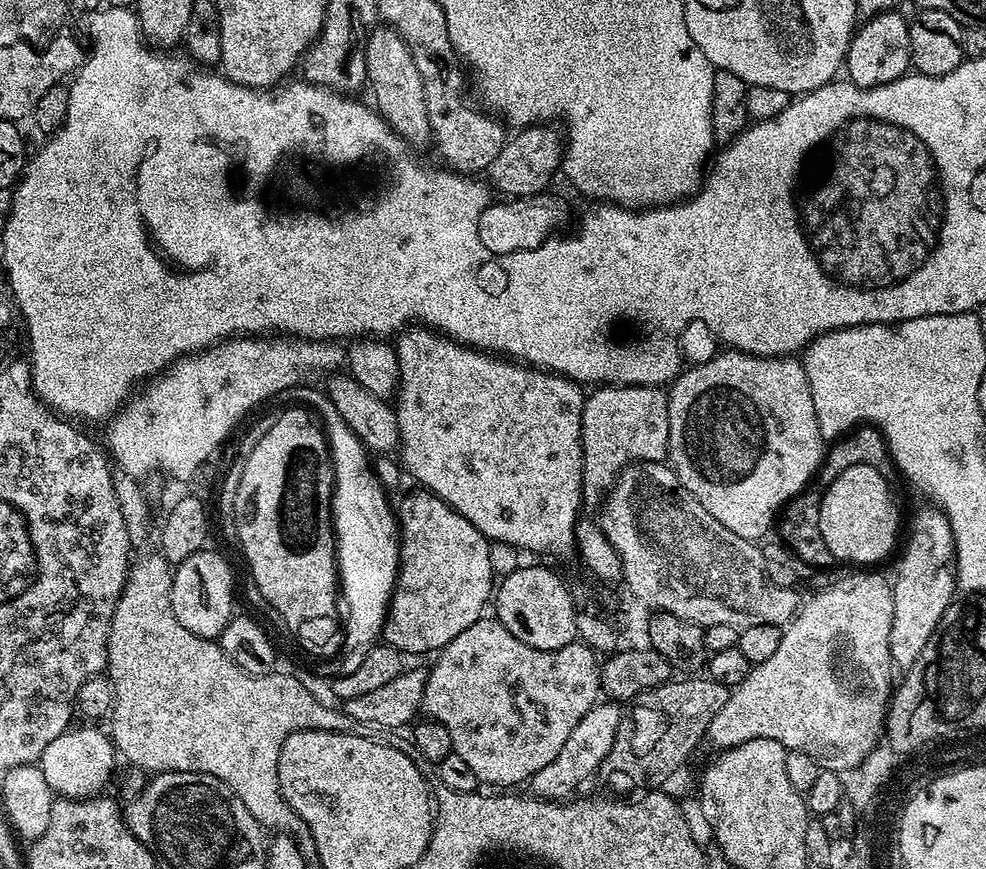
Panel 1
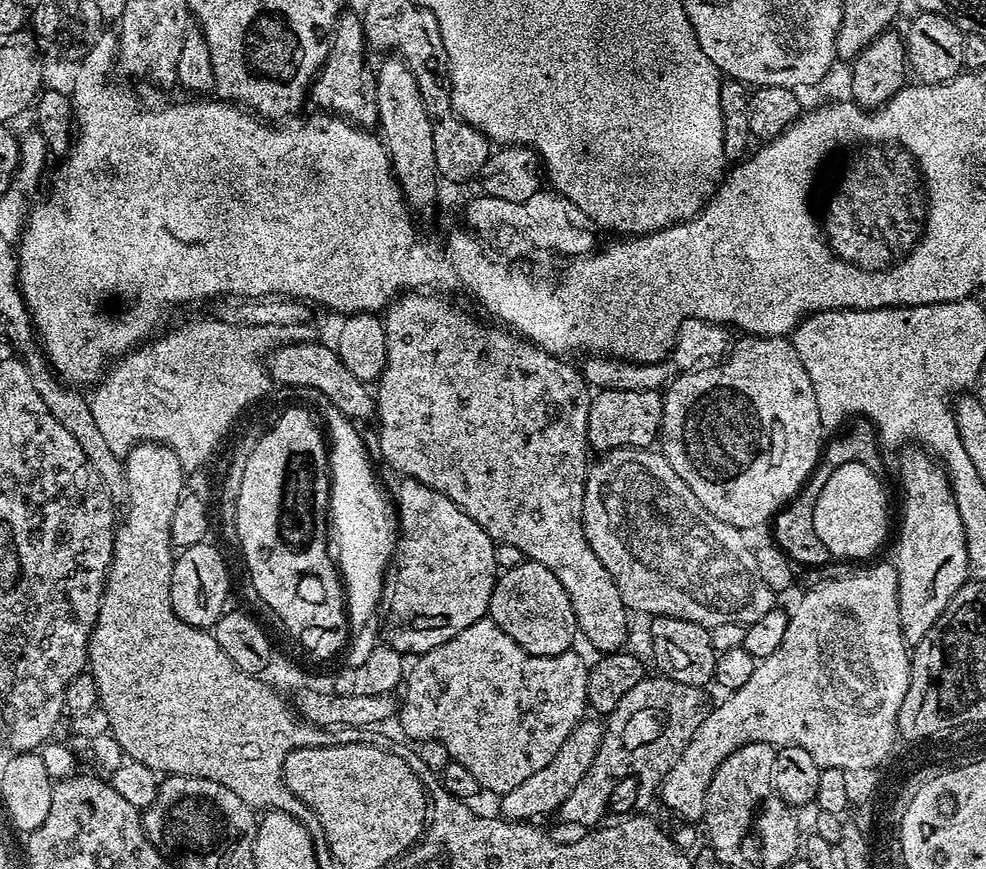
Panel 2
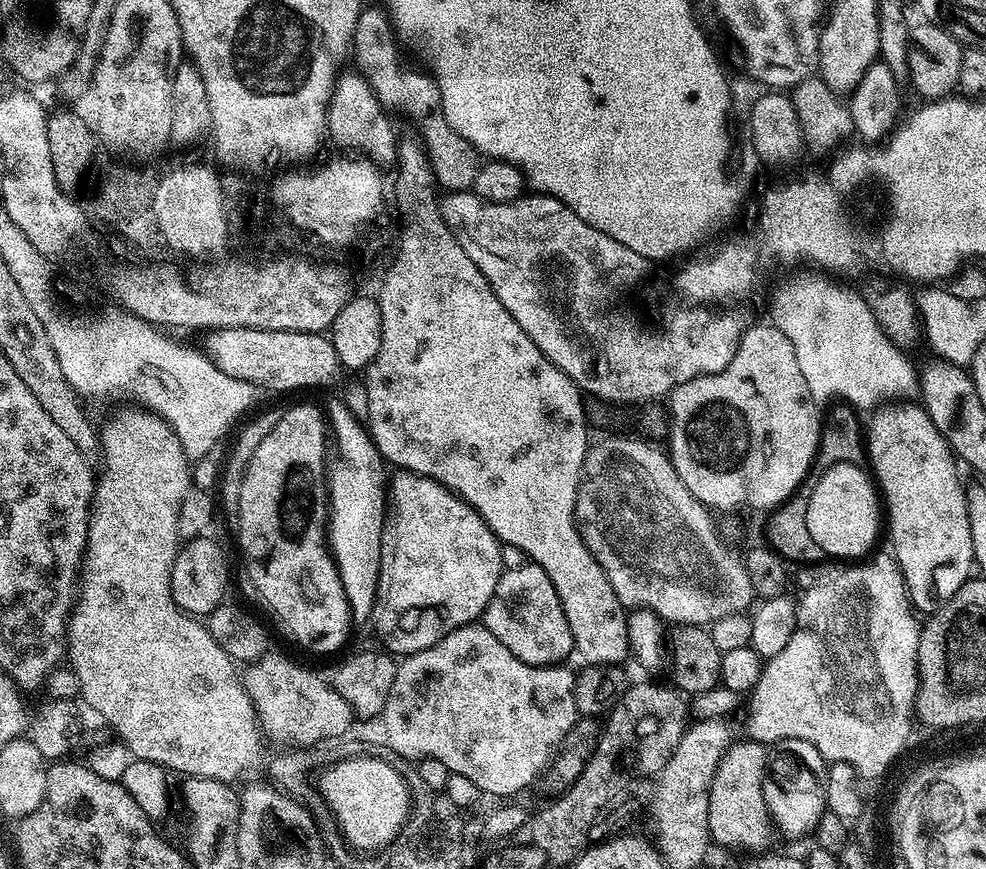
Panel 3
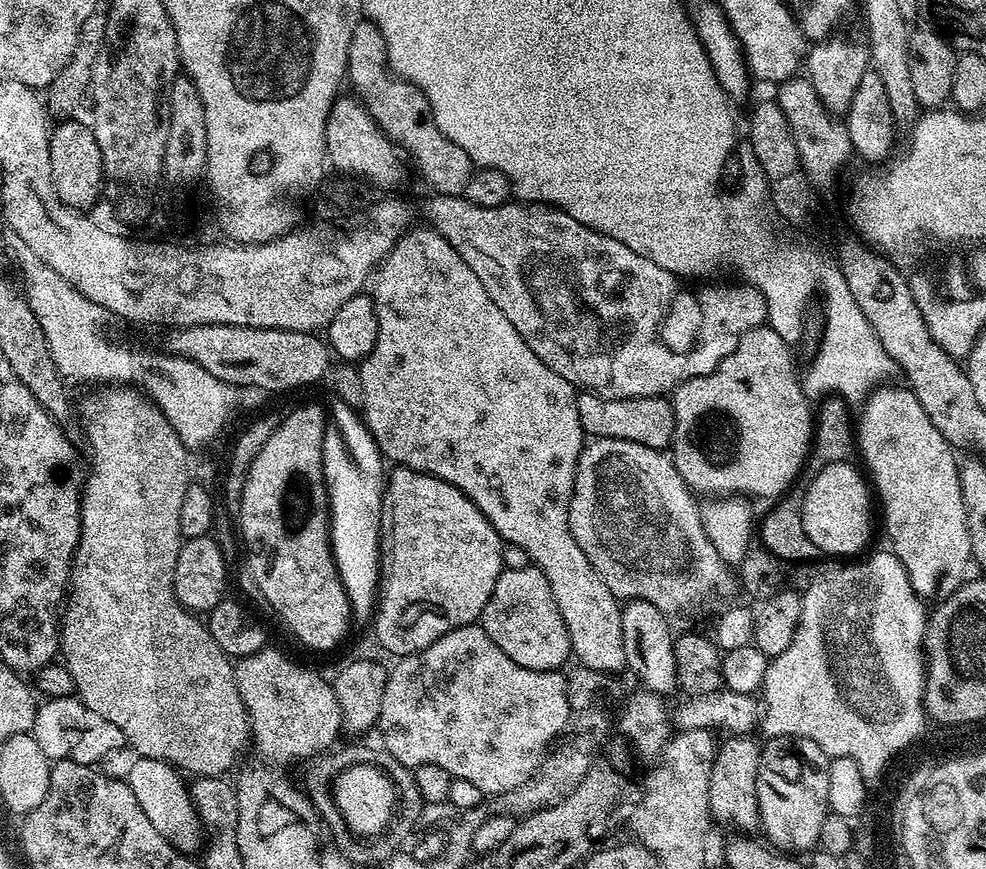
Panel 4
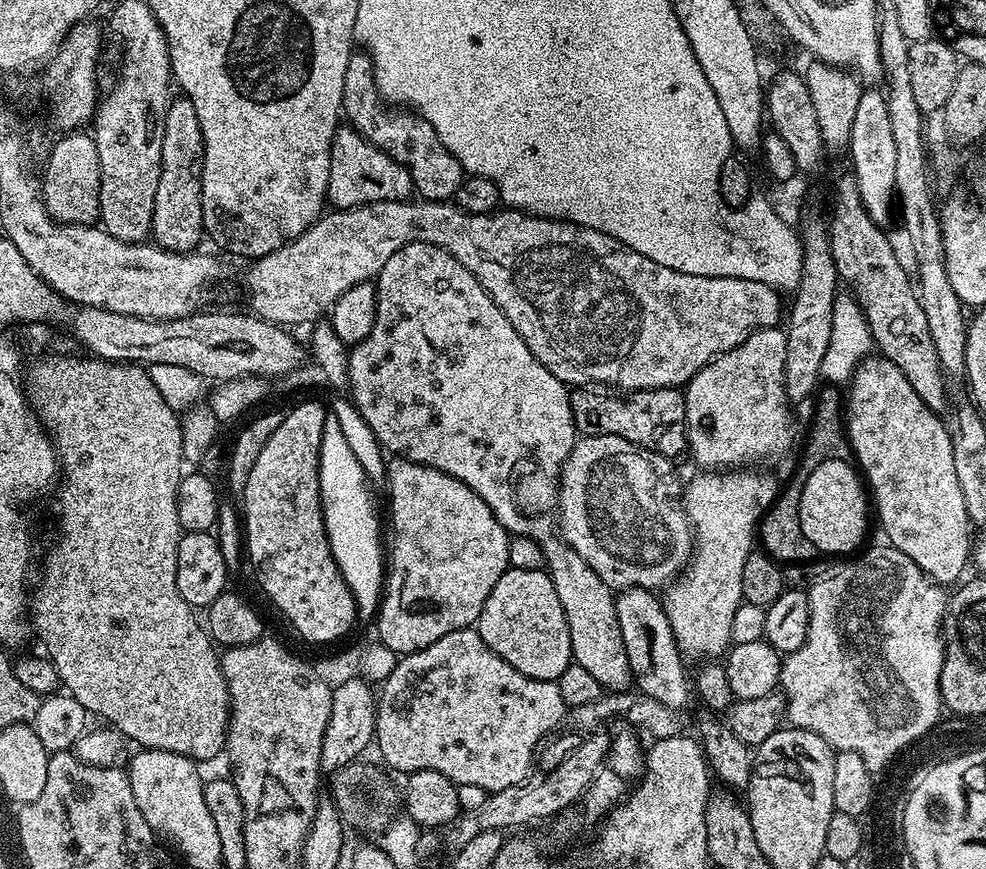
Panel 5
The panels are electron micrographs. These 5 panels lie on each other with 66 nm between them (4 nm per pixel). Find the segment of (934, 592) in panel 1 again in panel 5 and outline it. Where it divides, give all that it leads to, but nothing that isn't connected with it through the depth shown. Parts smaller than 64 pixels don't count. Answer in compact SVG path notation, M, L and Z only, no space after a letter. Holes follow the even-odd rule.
M869 354L865 356L856 365L856 372L852 376L850 387L852 389L846 392L848 440L852 444L855 463L866 481L867 487L870 489L870 496L874 501L875 515L876 512L880 515L880 524L884 527L885 534L888 535L887 543L891 547L902 550L902 554L906 554L906 558L913 560L937 584L949 586L948 584L953 583L952 585L955 585L965 575L965 573L963 574L964 567L969 567L970 564L970 536L968 540L970 525L968 515L966 514L966 502L962 502L962 489L958 487L958 474L954 470L954 446L952 445L952 433L948 431L947 423L943 419L940 421L941 417L935 412L931 412L926 406L926 402L922 402L922 398L918 398L918 393L914 391L914 386L910 386L910 382L906 382L906 374L902 374L902 370L898 370L898 366L894 366L894 362L890 362L882 355Z

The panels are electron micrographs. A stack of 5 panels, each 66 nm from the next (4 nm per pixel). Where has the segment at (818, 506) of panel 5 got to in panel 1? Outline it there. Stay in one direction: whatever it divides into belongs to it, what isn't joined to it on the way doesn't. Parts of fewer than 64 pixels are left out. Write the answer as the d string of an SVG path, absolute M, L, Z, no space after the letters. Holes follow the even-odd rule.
M868 464L850 466L850 470L842 470L838 478L829 488L823 489L824 497L820 503L820 529L822 538L826 538L826 546L830 546L830 554L837 561L849 560L852 566L876 566L892 552L896 544L896 535L900 532L900 508L892 497L889 477L878 474Z

